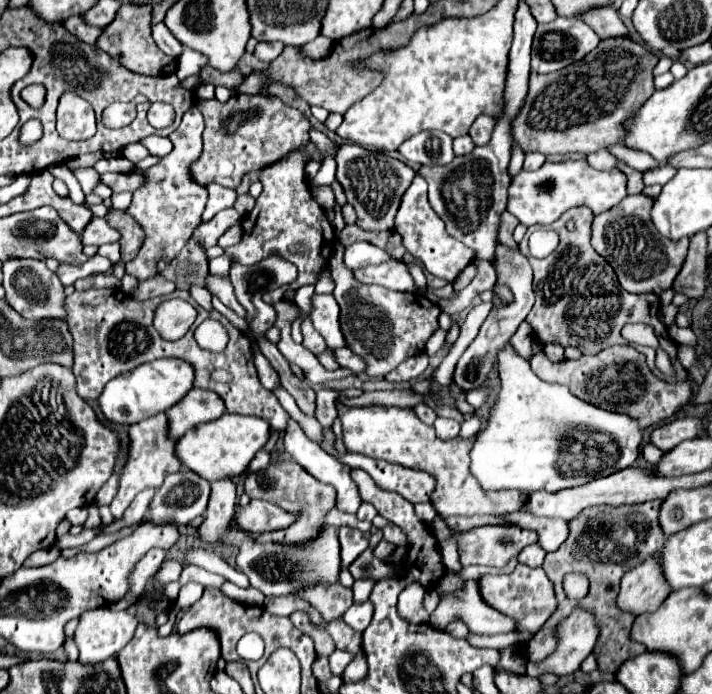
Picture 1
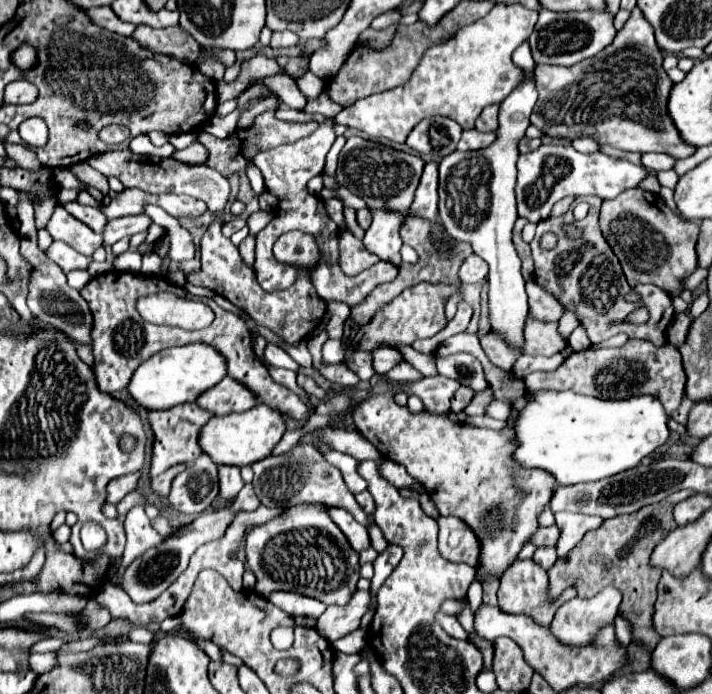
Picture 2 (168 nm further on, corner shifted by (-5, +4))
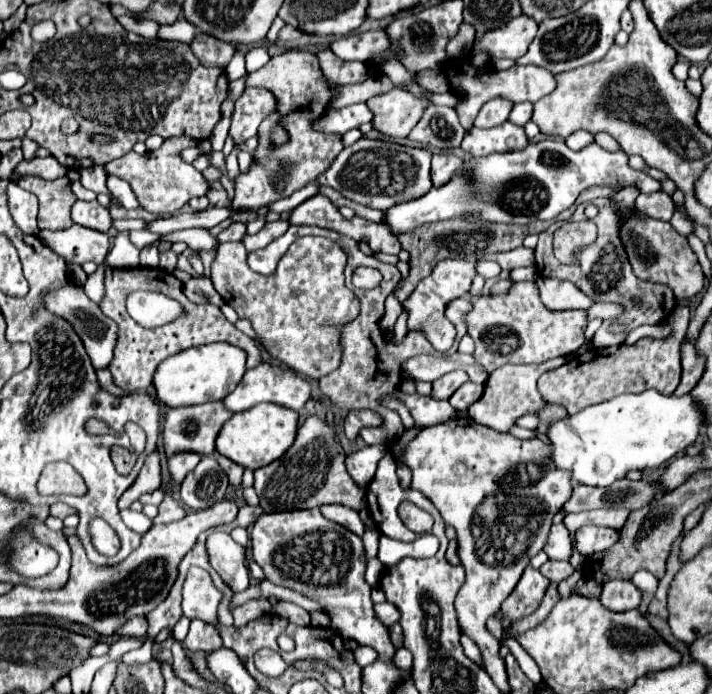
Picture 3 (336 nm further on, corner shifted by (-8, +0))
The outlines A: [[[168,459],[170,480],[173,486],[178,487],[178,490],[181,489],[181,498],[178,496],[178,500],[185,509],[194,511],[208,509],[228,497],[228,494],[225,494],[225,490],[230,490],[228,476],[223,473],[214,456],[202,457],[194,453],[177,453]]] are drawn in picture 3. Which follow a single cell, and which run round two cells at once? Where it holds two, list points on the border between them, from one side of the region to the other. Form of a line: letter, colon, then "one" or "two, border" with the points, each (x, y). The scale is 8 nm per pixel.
A: two, border (201, 456), (196, 465), (179, 483), (178, 487)

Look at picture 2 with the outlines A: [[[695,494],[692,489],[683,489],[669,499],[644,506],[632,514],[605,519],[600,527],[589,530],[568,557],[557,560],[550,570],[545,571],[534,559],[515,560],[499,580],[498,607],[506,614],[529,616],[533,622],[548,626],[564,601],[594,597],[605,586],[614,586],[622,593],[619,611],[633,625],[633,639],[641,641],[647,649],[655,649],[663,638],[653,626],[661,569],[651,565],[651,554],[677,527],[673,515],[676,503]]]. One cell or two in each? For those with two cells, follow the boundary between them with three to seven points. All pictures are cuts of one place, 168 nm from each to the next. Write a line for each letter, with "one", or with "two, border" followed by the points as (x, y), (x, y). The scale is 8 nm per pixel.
A: two, border (547, 571), (546, 592), (551, 602), (555, 601), (568, 586), (576, 591), (577, 596)

